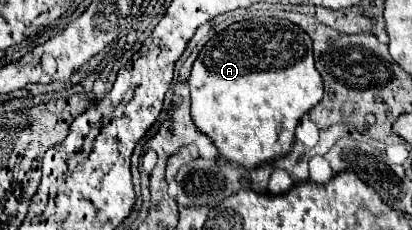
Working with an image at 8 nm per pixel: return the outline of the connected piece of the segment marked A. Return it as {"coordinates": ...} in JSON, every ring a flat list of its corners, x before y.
{"coordinates":[[253,18,253,20,245,20,245,22,235,22,235,24,227,26,225,30,217,32,211,40,207,40,205,48,201,50,199,58,195,60,191,76,189,76,189,88,191,88,191,118,193,118,195,126,211,138,211,142,219,150,219,156,223,156,227,162,239,164,243,168,257,168,263,162,285,156,291,150,293,142,295,142,295,128,297,128,301,116,307,114,323,96,323,80,321,80,321,74,315,70,315,64,313,64,311,38,297,24,293,24,289,20,281,20,281,18]]}

